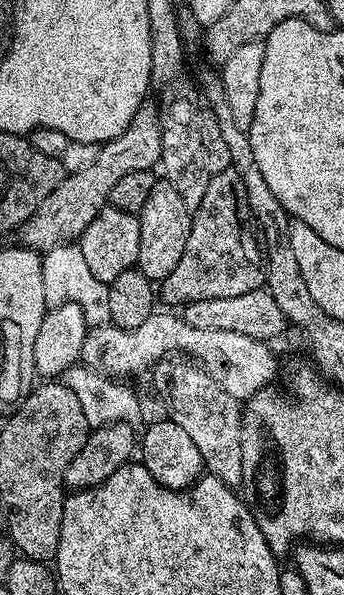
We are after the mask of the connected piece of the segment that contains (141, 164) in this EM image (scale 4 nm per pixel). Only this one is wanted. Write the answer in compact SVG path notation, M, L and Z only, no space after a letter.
M147 100L142 103L136 116L132 116L132 124L128 124L120 136L102 146L100 156L96 156L89 168L67 174L56 189L44 196L34 213L38 222L37 249L45 252L57 246L77 243L84 228L88 228L88 224L92 224L92 220L96 220L98 213L108 205L112 187L123 176L128 176L128 172L154 170L161 161L162 135L158 128L158 103Z

